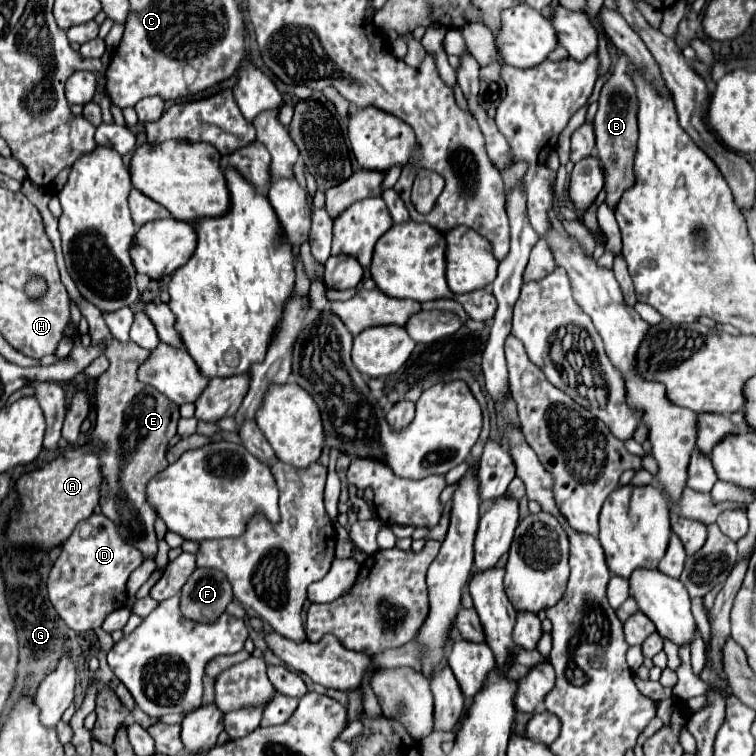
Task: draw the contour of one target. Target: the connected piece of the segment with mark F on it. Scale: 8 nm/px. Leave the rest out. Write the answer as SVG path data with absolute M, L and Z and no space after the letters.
M195 569L181 589L183 617L213 623L233 599L227 577L217 569Z

